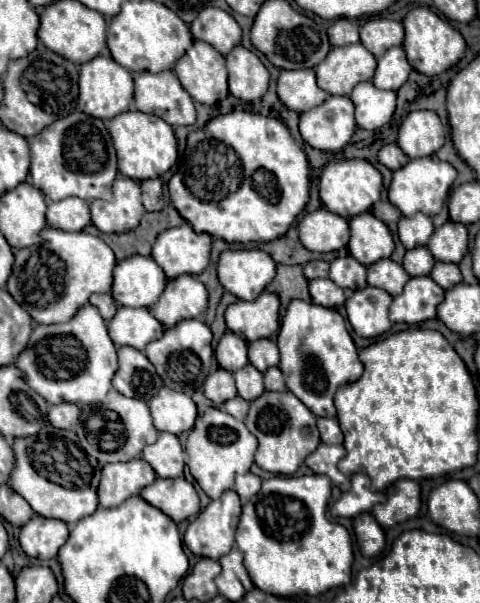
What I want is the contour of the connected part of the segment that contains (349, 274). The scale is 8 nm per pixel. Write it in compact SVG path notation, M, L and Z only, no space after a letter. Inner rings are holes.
M352 256L336 258L330 262L330 280L336 282L344 290L358 290L366 288L366 266L360 264Z

